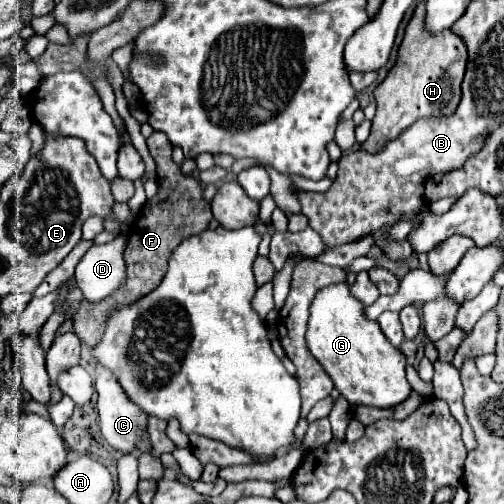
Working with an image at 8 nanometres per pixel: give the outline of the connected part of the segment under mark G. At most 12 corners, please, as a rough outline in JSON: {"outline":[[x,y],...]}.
{"outline":[[348,283],[310,305],[306,341],[350,405],[410,397],[406,357]]}

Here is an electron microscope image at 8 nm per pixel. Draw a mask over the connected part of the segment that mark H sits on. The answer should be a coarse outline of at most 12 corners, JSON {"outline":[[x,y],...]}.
{"outline":[[424,3],[374,89],[368,153],[420,117],[454,115],[468,53],[424,33]]}

